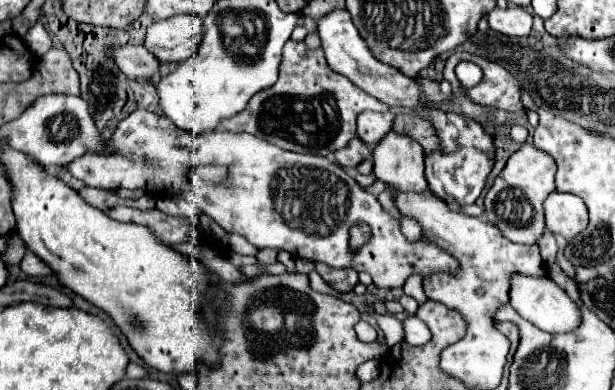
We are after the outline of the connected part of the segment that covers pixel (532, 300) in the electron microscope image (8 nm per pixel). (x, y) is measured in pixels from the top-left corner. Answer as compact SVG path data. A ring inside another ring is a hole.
M516 274L512 278L510 288L510 306L526 320L530 320L536 328L550 332L550 334L562 334L568 330L576 330L580 326L580 308L570 296L554 284L550 278L526 278L522 274Z

